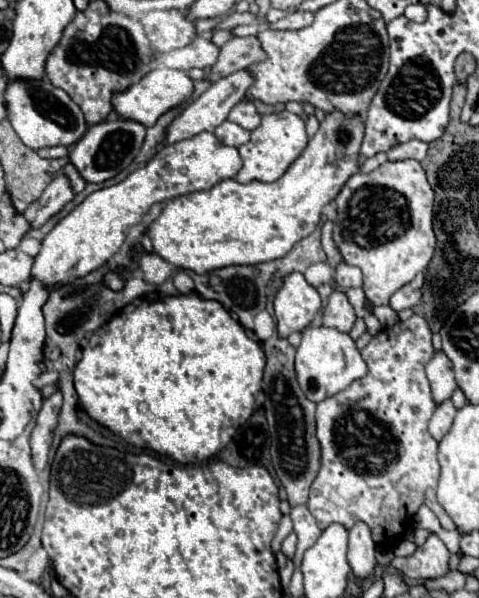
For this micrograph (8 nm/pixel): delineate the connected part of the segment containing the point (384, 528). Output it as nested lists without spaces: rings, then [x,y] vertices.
[[[413,314],[409,320],[381,330],[361,350],[363,360],[369,364],[367,376],[355,380],[343,392],[317,404],[315,420],[317,440],[321,444],[321,468],[309,488],[307,508],[315,516],[321,530],[335,522],[347,530],[351,530],[355,522],[365,522],[371,528],[375,544],[393,550],[409,526],[407,520],[413,518],[421,504],[427,504],[435,512],[445,530],[455,530],[453,520],[435,498],[439,478],[437,442],[427,432],[427,422],[435,410],[435,402],[425,376],[425,366],[433,354],[435,350],[431,346],[431,330],[421,316]]]

